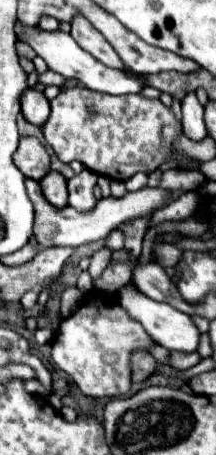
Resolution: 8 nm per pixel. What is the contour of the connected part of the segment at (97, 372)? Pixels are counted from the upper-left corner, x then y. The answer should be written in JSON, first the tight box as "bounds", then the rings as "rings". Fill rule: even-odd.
{"bounds":[51,294,153,398],"rings":[[[85,294],[85,298],[79,304],[79,310],[75,310],[69,318],[61,320],[59,332],[57,332],[55,342],[53,342],[51,358],[63,372],[67,372],[71,376],[71,380],[79,386],[79,390],[85,396],[91,396],[91,398],[117,398],[117,396],[125,396],[131,388],[131,368],[129,368],[131,350],[135,350],[135,348],[145,350],[151,344],[153,344],[153,340],[145,334],[141,324],[131,320],[127,316],[127,312],[121,310],[121,306],[117,302],[105,300],[99,294]]]}

